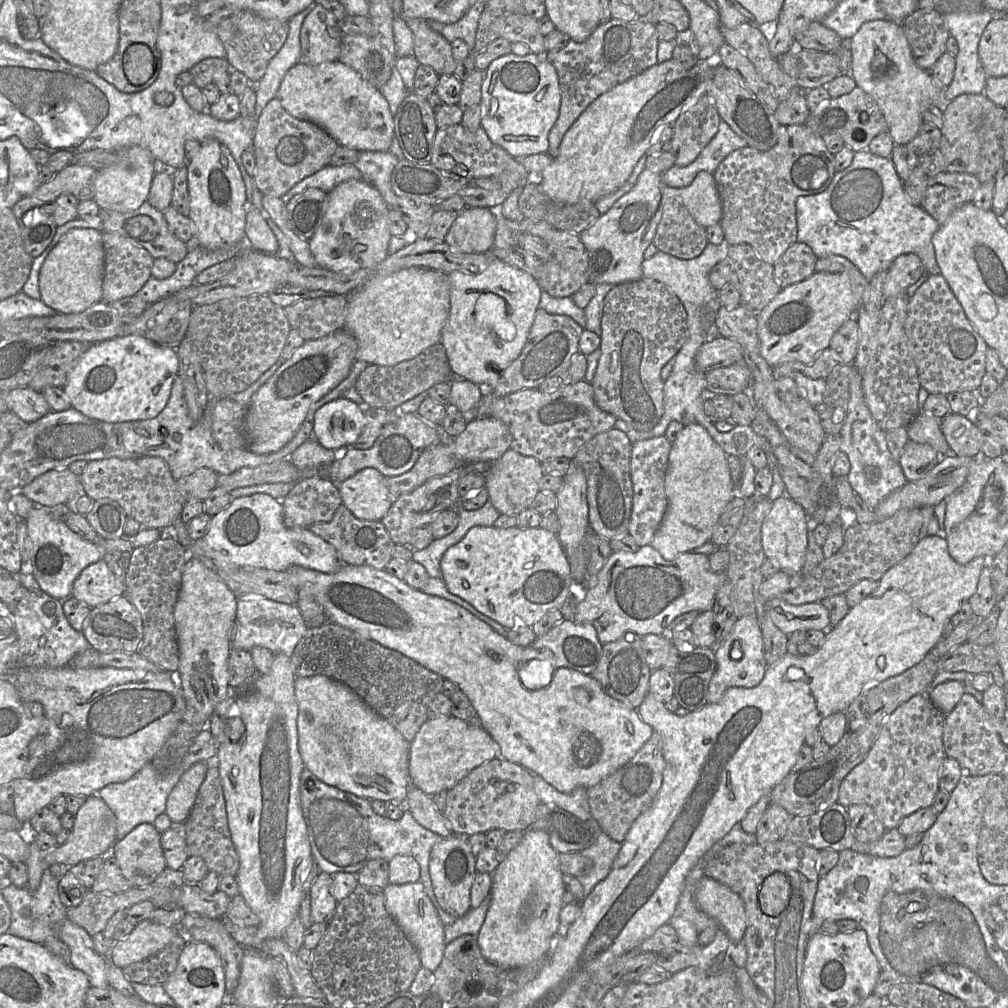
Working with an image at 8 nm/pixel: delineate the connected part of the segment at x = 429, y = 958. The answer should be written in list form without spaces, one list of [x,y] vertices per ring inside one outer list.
[[[419,881],[402,885],[389,883],[383,888],[383,894],[387,913],[416,949],[421,966],[433,972],[443,958],[446,945],[442,922],[426,894],[424,886]]]

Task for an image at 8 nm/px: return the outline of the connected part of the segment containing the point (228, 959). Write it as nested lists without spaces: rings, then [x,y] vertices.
[[[186,913],[175,928],[186,944],[204,942],[217,952],[224,968],[226,994],[232,996],[246,949],[231,937],[222,919]]]

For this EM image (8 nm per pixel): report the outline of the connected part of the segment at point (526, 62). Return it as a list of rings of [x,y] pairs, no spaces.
[[[509,53],[491,62],[482,83],[481,127],[490,140],[513,158],[547,153],[549,133],[561,106],[561,91],[555,67],[535,53],[519,56]]]

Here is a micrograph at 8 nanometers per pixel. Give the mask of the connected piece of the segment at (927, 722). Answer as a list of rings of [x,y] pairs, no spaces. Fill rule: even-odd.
[[[924,690],[921,693],[910,698],[907,702],[901,704],[892,714],[888,716],[888,718],[883,723],[880,733],[866,758],[859,765],[857,765],[842,781],[839,790],[838,802],[846,808],[855,804],[866,804],[871,806],[886,830],[896,829],[902,819],[918,810],[922,808],[932,807],[935,796],[939,791],[939,772],[942,763],[946,758],[943,746],[944,724],[945,714],[943,714],[931,700],[930,690]]]

